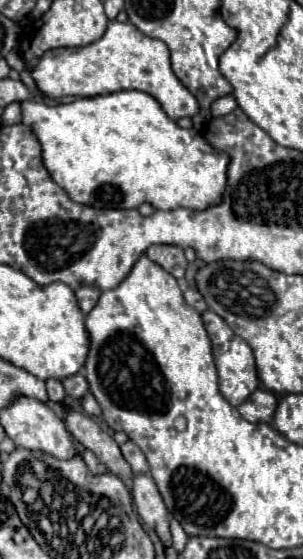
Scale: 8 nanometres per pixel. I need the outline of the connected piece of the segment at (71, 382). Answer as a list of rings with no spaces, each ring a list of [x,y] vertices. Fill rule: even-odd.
[[[77,373],[77,375],[73,375],[73,377],[67,377],[67,379],[63,381],[63,387],[65,387],[67,395],[73,397],[73,399],[81,399],[83,395],[89,393],[87,379],[85,379],[81,373]]]

